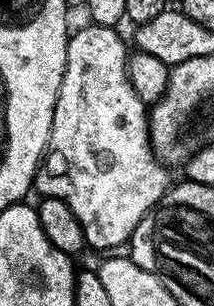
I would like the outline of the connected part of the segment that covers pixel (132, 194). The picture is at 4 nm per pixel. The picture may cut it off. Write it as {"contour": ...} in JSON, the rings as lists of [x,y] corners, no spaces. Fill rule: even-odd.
{"contour":[[[86,25],[67,41],[67,64],[53,113],[53,129],[39,170],[34,190],[39,195],[59,198],[76,215],[84,231],[86,246],[107,251],[128,242],[137,225],[167,192],[168,168],[151,151],[149,115],[141,97],[133,89],[127,72],[129,50],[114,27]]]}

